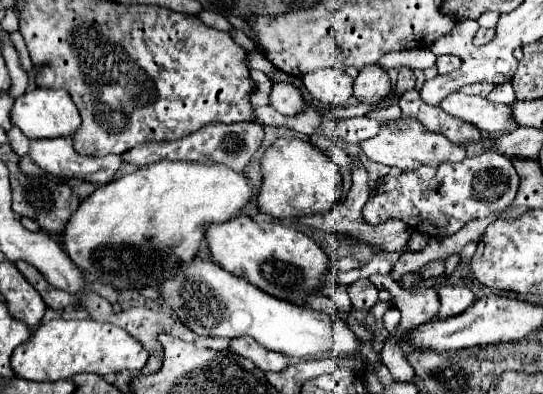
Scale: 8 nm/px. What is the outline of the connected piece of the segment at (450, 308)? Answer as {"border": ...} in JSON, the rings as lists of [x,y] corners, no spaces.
{"border":[[[439,285],[437,293],[439,293],[439,301],[441,301],[437,319],[447,319],[451,315],[463,313],[475,301],[475,293],[469,287]]]}

